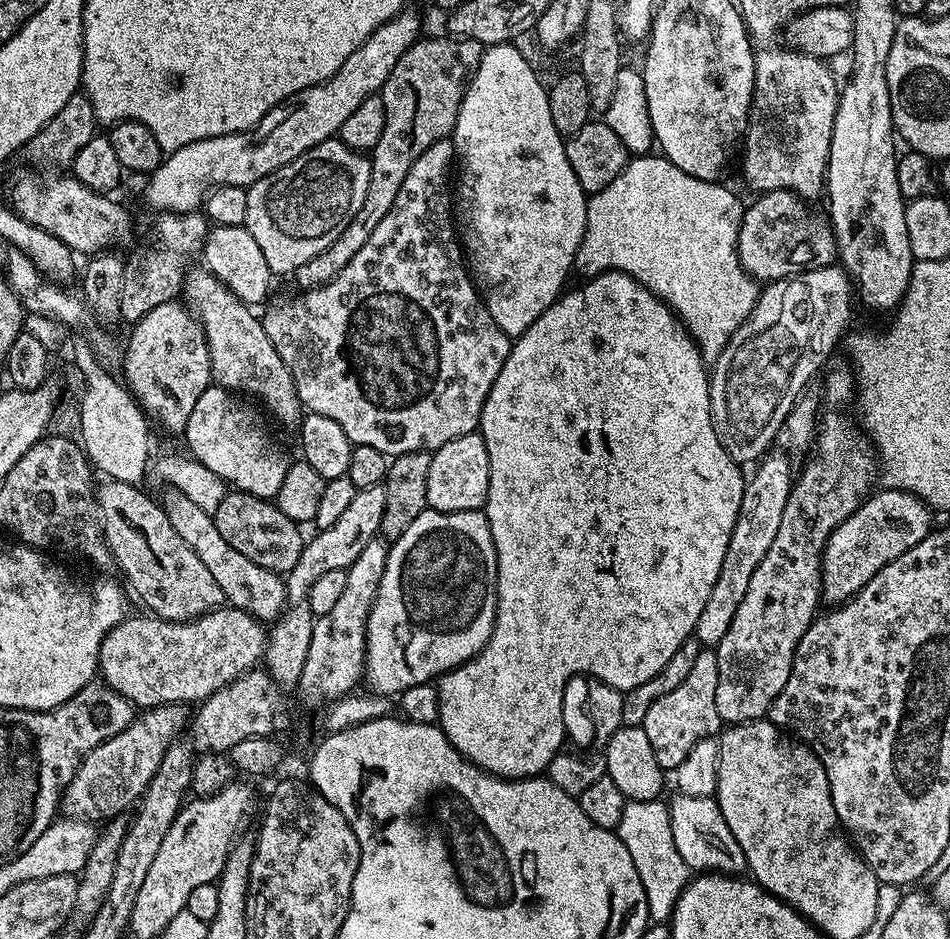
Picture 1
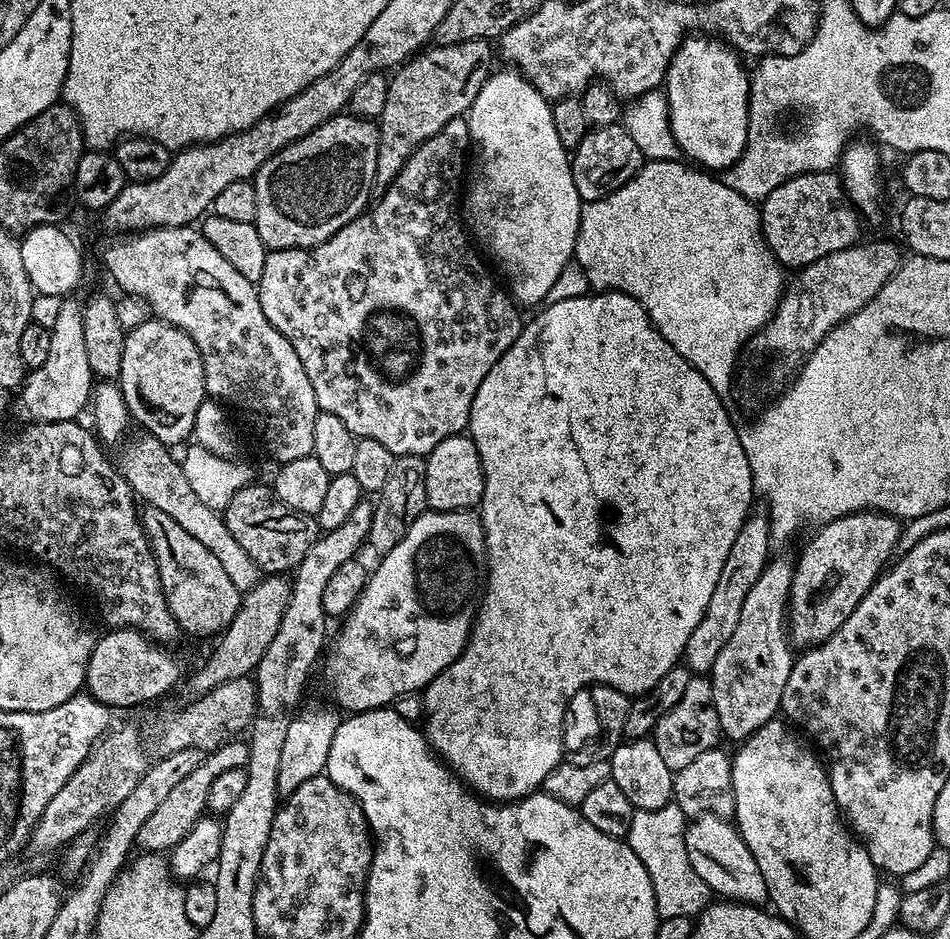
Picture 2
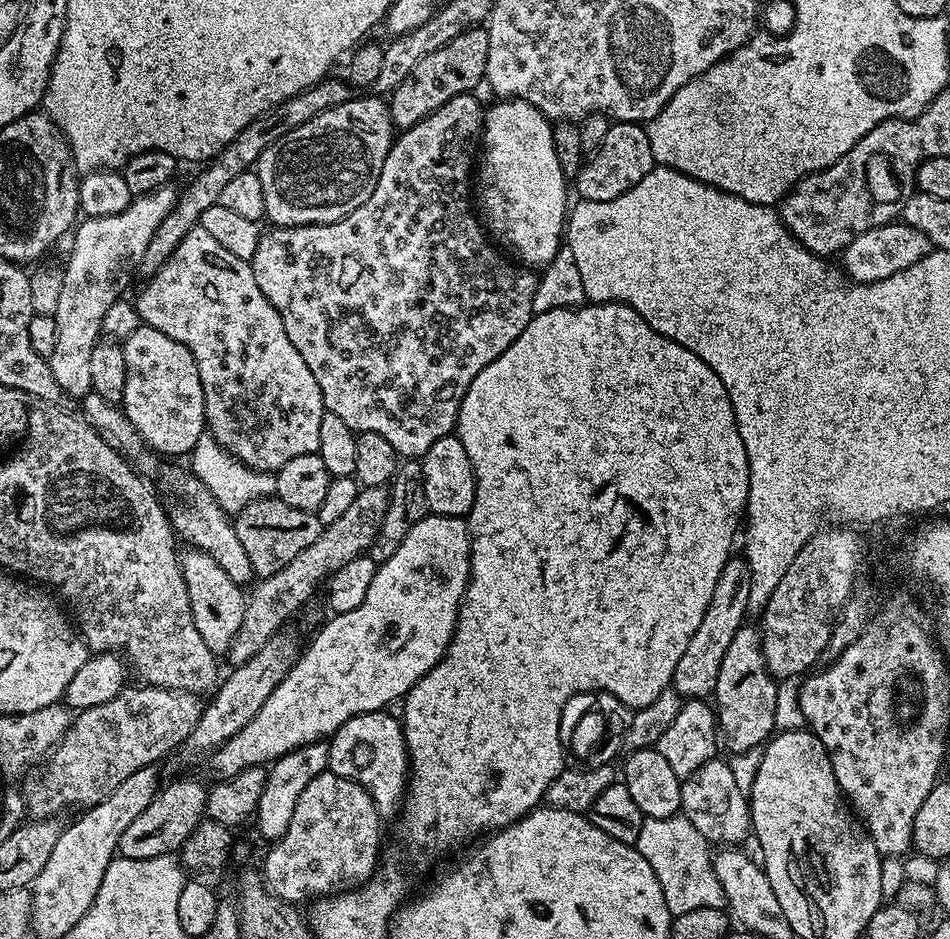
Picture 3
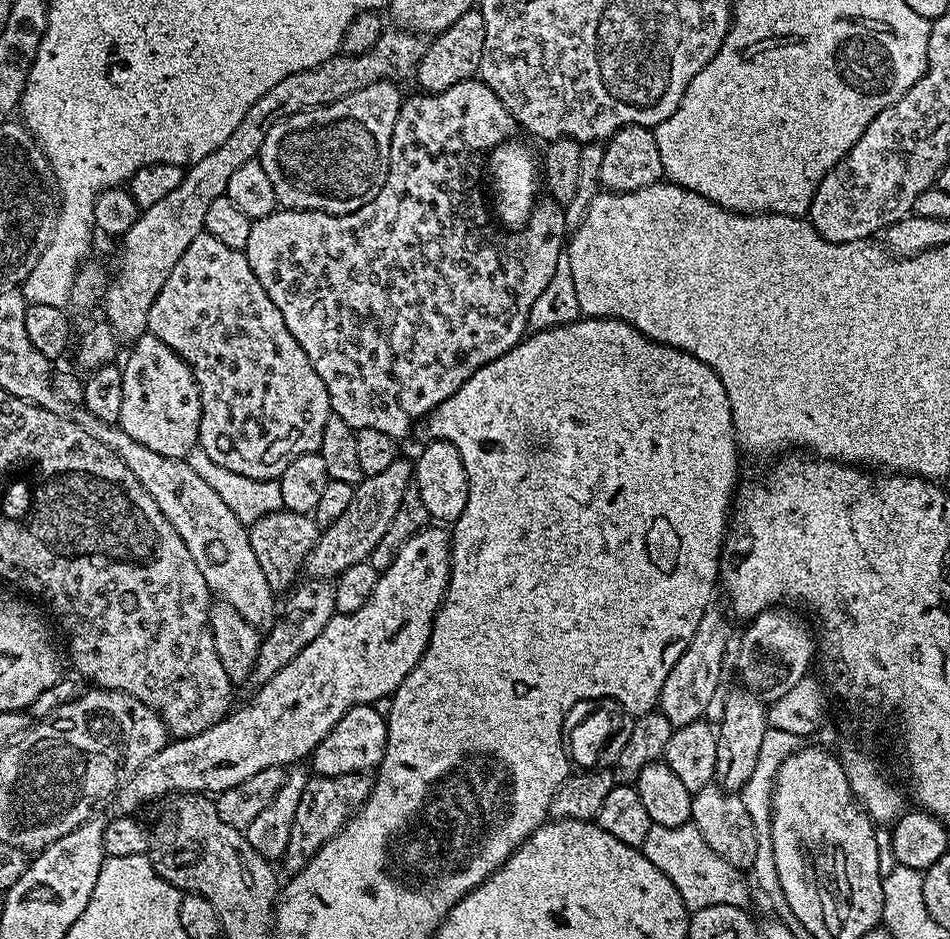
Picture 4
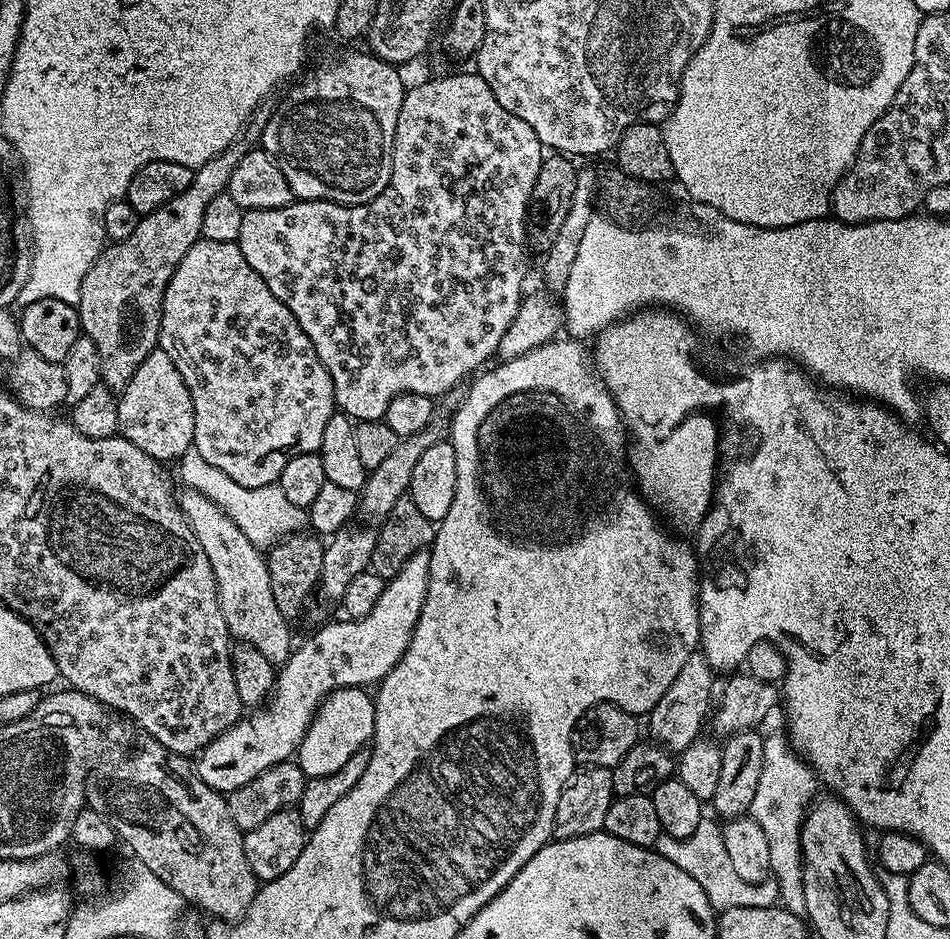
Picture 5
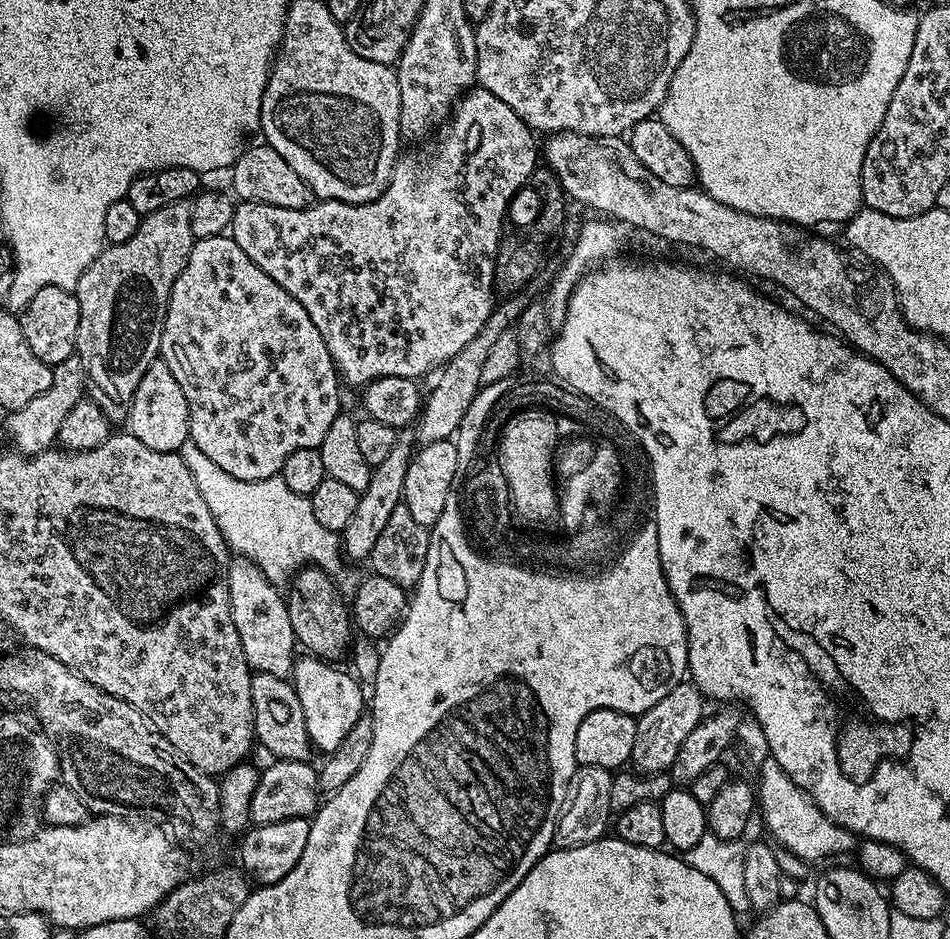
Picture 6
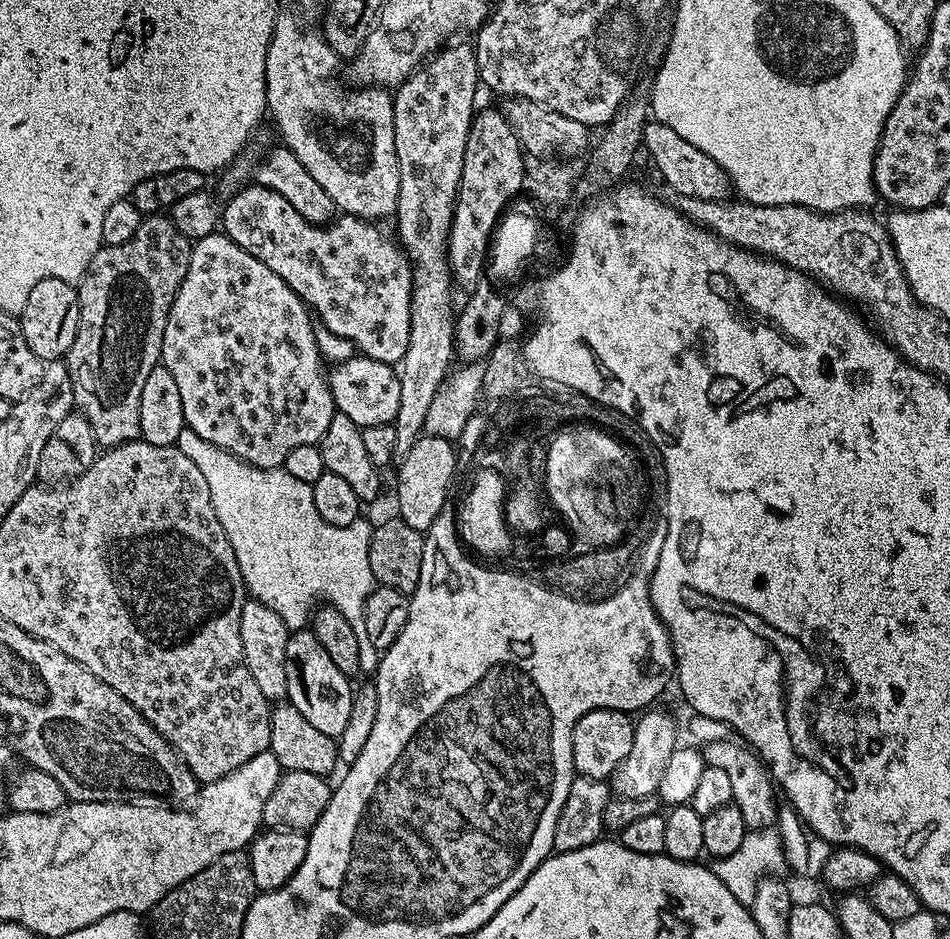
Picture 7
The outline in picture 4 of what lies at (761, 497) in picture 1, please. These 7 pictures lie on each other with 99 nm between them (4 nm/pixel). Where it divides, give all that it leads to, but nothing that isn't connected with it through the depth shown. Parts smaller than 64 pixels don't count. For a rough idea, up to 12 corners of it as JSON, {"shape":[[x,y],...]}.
{"shape":[[708,607],[662,686],[673,729],[720,688],[729,617]]}

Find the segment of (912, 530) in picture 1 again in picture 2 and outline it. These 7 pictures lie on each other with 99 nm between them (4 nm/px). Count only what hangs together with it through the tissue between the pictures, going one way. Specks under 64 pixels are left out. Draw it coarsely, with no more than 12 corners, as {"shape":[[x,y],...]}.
{"shape":[[871,510],[815,529],[795,561],[788,638],[826,642],[897,551]]}

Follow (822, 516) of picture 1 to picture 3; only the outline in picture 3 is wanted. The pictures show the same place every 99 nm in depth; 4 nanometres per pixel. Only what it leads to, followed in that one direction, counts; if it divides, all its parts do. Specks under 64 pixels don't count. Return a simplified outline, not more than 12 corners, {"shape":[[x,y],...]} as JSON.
{"shape":[[741,626],[718,666],[714,711],[732,752],[776,728],[778,684],[759,631]]}

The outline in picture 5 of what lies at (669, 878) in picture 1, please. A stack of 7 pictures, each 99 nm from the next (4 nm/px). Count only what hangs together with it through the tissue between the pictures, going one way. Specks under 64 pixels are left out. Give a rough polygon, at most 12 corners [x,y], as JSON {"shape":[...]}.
{"shape":[[715,819],[690,838],[661,835],[655,851],[686,870],[723,910],[771,908],[775,879],[734,871]]}

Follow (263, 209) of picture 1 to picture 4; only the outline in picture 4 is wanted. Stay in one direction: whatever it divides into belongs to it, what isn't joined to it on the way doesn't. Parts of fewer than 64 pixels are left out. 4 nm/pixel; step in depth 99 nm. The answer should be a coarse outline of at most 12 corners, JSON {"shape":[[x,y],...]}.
{"shape":[[379,80],[276,121],[280,208],[341,216],[382,190],[402,103]]}

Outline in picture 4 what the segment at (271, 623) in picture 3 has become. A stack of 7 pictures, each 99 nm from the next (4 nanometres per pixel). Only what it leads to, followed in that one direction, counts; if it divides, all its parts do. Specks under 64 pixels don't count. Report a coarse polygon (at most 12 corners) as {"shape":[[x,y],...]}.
{"shape":[[398,456],[355,485],[304,563],[332,580],[365,563],[411,487]]}

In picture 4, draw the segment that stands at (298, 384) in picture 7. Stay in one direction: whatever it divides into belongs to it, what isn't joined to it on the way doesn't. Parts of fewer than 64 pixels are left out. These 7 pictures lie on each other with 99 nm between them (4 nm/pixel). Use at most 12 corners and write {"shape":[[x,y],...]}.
{"shape":[[194,238],[148,332],[192,367],[198,446],[274,480],[333,415],[243,252]]}

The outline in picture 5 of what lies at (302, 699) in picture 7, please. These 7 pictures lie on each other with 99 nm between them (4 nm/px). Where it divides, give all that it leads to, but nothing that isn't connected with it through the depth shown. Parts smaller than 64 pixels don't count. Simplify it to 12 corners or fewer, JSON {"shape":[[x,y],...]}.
{"shape":[[364,688],[328,693],[294,757],[306,774],[338,770],[371,741]]}

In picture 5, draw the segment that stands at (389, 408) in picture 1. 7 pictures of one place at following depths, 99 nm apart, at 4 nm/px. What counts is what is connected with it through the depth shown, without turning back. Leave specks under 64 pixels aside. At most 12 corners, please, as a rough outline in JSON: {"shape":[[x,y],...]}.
{"shape":[[475,71],[407,89],[370,202],[245,211],[336,407],[489,363],[546,149]]}

